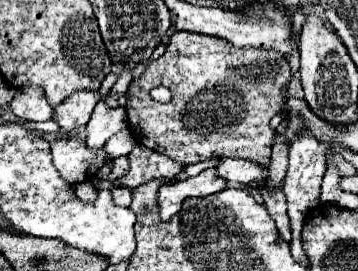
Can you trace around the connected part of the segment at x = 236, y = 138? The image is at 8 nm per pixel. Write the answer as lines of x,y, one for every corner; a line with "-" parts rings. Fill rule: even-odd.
174,32
166,52
158,60
152,60
146,68
146,74
132,84
132,98
126,106
128,126
138,144
164,154
174,162
196,164
212,156
226,156
268,164
274,140
274,130
268,122
284,106
284,100
288,98
284,86
290,82
290,78
292,72
288,60
274,50
234,48
228,40
216,36
-
156,86
166,86
172,92
172,100
166,104
156,102
150,96
150,90

